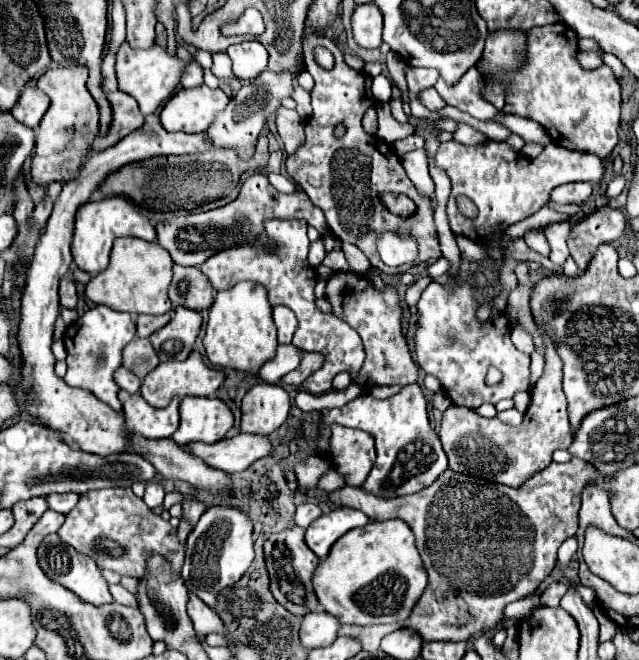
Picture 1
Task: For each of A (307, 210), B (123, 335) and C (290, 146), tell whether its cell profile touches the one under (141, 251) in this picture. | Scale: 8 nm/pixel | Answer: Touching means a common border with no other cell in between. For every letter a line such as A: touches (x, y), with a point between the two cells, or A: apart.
A: touches (165, 249)
B: touches (115, 310)
C: apart

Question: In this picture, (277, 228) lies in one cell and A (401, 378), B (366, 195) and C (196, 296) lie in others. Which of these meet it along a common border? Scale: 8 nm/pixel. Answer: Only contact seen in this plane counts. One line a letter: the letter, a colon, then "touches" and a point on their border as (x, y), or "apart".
A: touches (359, 337)
B: apart
C: touches (207, 278)

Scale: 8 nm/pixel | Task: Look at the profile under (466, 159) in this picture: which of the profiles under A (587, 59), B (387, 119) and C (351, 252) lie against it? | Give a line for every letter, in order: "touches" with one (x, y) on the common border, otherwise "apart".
A: apart
B: apart
C: apart

